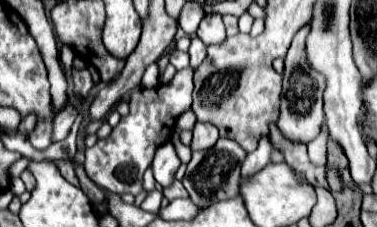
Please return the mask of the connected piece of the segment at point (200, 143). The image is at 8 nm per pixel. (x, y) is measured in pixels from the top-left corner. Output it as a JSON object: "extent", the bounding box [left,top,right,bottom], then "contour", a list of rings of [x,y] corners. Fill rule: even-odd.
{"extent":[191,123,219,151],"contour":[[[197,123],[193,129],[193,141],[191,141],[191,149],[193,151],[201,151],[201,149],[211,149],[219,139],[217,129],[211,123]]]}

